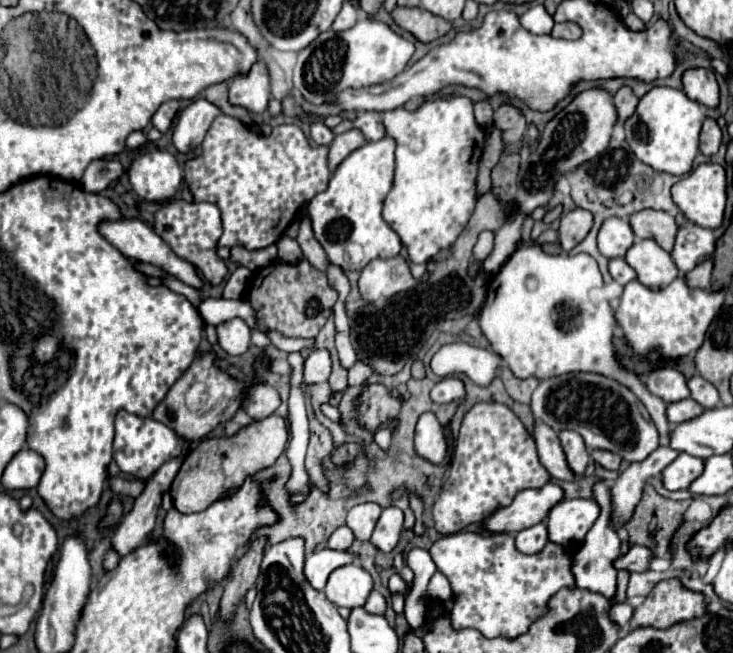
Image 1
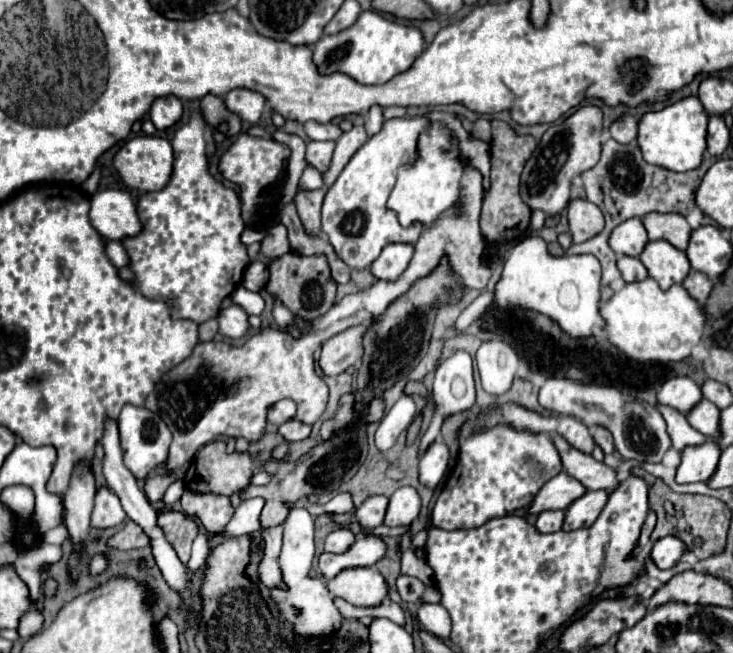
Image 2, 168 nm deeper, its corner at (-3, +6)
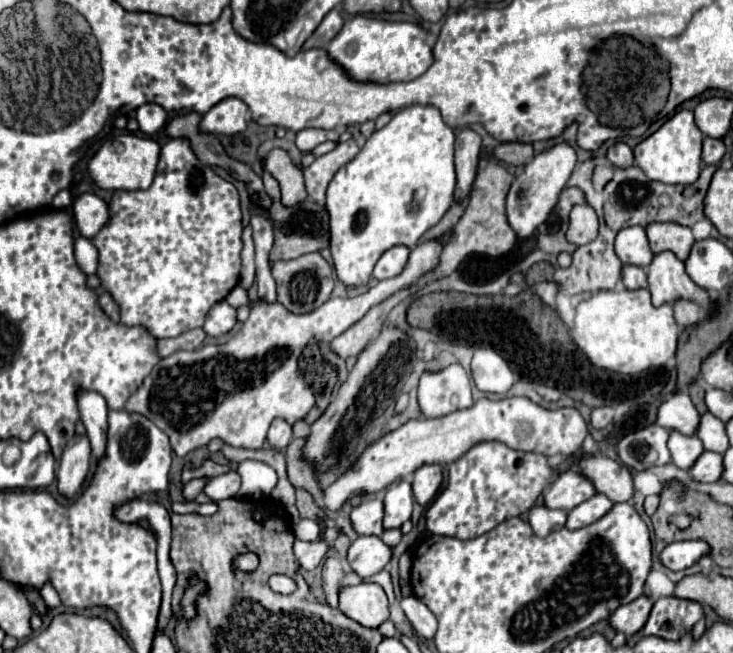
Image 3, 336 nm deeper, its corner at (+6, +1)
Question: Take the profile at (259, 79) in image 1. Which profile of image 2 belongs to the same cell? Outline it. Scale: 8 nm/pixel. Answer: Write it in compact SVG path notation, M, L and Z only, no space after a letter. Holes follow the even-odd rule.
M235 88L225 96L225 104L231 112L235 112L237 116L241 116L241 120L249 122L249 124L257 124L265 100L263 96L259 96L259 92L251 92L247 88Z

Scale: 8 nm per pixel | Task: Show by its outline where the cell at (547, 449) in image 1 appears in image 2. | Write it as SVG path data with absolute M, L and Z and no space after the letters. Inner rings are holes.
M557 432L553 434L553 444L561 456L563 470L575 480L579 480L587 490L613 490L619 484L613 476L613 468L605 466L603 462L597 462L589 454L571 448L571 444L567 444L567 440L563 440L563 436L559 436Z

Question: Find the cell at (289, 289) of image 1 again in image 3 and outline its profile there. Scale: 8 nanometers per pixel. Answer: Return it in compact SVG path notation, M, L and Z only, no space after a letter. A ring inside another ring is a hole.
M308 253L290 261L276 261L272 265L272 275L278 285L278 301L292 313L310 313L318 309L330 299L330 293L334 289L332 269L320 253Z

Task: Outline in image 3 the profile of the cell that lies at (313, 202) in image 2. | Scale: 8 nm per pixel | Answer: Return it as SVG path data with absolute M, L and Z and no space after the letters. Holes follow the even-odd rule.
M272 149L266 155L266 163L264 169L280 183L282 189L282 203L284 205L296 205L300 201L304 201L308 197L306 189L304 189L304 177L300 167L296 167L288 153L284 149Z

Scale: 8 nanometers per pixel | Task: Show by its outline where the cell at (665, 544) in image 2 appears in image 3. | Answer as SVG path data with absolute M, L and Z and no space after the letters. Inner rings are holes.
M678 541L668 545L662 551L662 563L672 571L682 571L686 567L692 567L700 557L710 553L710 545L706 541Z

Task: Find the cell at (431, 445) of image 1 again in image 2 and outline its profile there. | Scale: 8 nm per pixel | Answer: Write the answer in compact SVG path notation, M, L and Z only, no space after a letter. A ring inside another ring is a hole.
M435 440L421 456L419 456L419 480L427 488L437 488L447 472L449 450L445 442Z

